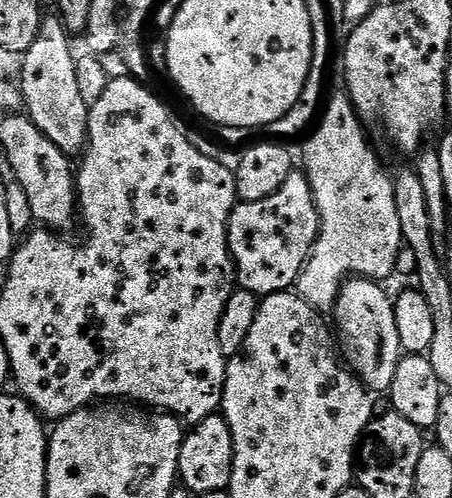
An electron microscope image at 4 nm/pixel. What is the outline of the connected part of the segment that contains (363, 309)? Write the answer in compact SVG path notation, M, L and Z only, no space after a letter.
M347 280L338 294L334 309L337 324L335 327L342 341L343 359L347 367L360 379L360 383L372 394L387 393L391 389L394 374L398 374L398 362L402 355L398 342L398 326L394 322L394 300L391 295L388 297L384 287L383 283L375 280Z

